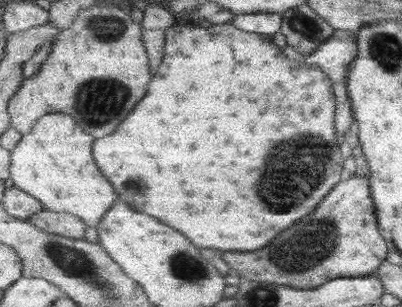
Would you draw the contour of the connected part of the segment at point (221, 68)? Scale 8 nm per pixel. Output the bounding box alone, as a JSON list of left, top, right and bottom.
[95,22,343,251]

